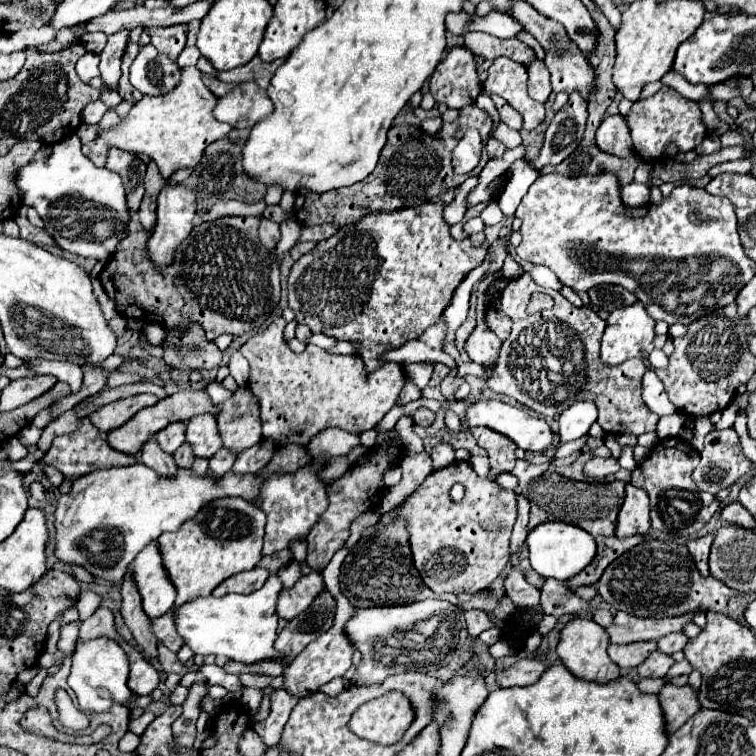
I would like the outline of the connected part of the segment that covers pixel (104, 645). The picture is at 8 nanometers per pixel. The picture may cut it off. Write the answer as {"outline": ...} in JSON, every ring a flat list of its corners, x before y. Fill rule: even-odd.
{"outline":[[96,637,96,639,76,643,76,649,72,653,72,671,68,677,68,685,76,693,82,711,102,713,102,711,110,709,114,703,128,705,130,701,134,701,138,707,146,709,152,703,152,699,134,695,128,689,126,681,128,681,128,657,114,639]]}

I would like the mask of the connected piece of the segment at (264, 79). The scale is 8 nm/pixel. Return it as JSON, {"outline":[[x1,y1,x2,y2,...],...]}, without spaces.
{"outline":[[254,57,250,63,242,65,242,67,236,67,236,69,230,69,230,71,218,71,216,77,220,81,226,81,226,83,244,83,244,81,256,81,262,89,268,87,272,75,276,73,276,69,284,63,284,59,278,59,278,61,272,61,272,63,264,63,260,61,260,57]]}

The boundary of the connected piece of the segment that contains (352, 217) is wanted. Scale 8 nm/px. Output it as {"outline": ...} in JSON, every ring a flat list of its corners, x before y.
{"outline":[[476,103,472,105,464,105,460,109,460,117,454,123,444,123,438,129,438,137,432,137,426,133,426,141,424,141,424,133,420,127,412,127,412,125,394,125,388,131,388,141,382,149,380,161,374,169,374,173,370,173,364,181,352,185,352,187,344,187,338,191,328,191,328,193,308,193,306,189,300,189,296,195,296,205,294,205,294,215,298,219,300,225,320,225,320,223,334,223,338,227,344,225,352,225,354,221,358,221,360,217,368,215,368,213,378,213,378,211,396,211,396,209,404,209,404,207,416,207,422,205,424,201,430,201,442,193,446,193,448,189,458,187,466,175,454,175,452,171,452,149,456,145,452,145,452,141,460,141,460,137,464,135,466,129,476,127,482,135,483,147,480,163,470,172,478,175,484,168,484,165,490,160,486,151,486,143,489,139,488,131,492,129,492,119,486,111,478,109]]}

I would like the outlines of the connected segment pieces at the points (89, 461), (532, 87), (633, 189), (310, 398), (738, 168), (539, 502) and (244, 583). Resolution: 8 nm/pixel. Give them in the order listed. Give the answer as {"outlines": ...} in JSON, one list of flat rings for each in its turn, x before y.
{"outlines":[[[82,419,78,423,78,429,74,433,68,433,68,435,60,435,52,441,50,449,46,451,46,455,42,457,40,461,40,469,44,469,46,465,52,465,56,467,66,479,74,481,90,471,96,471,96,469,110,469,110,467,126,467,126,465,132,465,136,463,136,457,130,457,126,453,120,453,120,451,114,451,108,441,98,433,98,429,92,427,90,419]],[[534,61,528,67,528,95,538,101,538,103,546,103,546,99,552,93,552,85,550,85,550,73,546,69,546,65,542,61]],[[630,183,626,187,622,187,622,201,628,207,640,207,646,205,650,201,650,187,642,185,642,183]],[[276,317,268,325,268,329,250,337,240,349,240,353,250,363,248,387,260,403,262,437,268,441,272,439,274,447,280,449,292,445,284,441,296,441,296,445,306,447,314,435,318,435,328,427,340,427,352,435,374,429,382,421,382,417,396,405,398,393,406,383,404,369,398,363,386,363,376,373,368,373,358,355,330,355,326,349,320,349,316,345,306,345,304,353,296,355,282,337,286,325,287,322,282,317]],[[738,159,738,161,728,161,714,165,708,171,710,177,716,177,720,173,748,173,752,167,752,163,748,159]],[[552,471,552,473,546,473,546,485,536,487,536,497,534,499,528,497,528,499,530,499,528,529,534,529,544,521,564,521,564,523,582,527,594,537,612,535,616,529,616,517,618,517,620,505,624,501,624,483,622,481,612,481,612,483,572,481]],[[254,567,252,571,242,571,242,573,236,573,232,577,228,577,224,583,220,583,212,595,216,597,222,597,226,593,252,593,256,589,260,589,266,579,268,579,268,569,262,569,262,567]]]}

